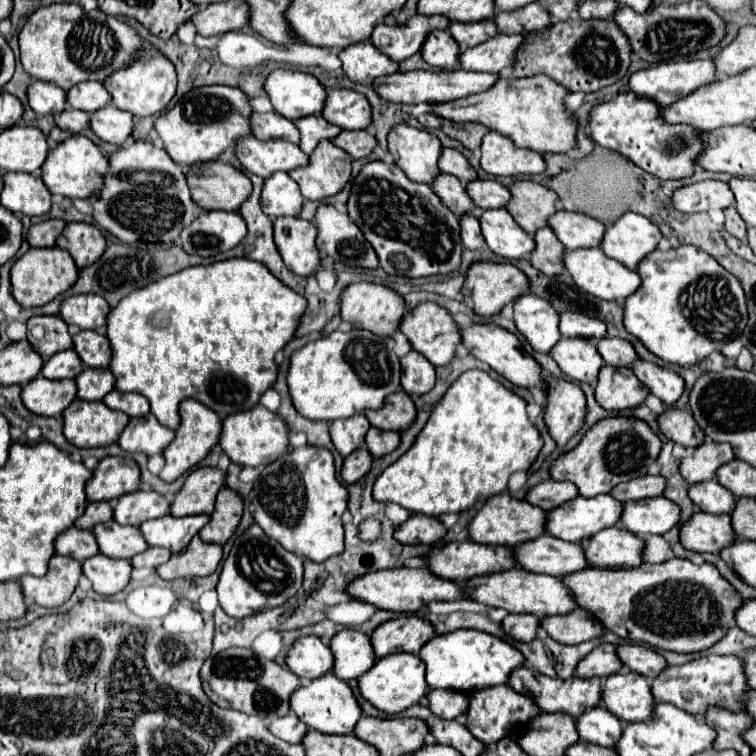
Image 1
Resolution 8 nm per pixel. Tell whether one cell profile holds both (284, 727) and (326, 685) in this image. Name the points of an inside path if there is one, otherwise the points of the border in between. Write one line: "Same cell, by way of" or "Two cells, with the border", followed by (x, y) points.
Two cells, with the border (290, 712), (296, 714), (297, 718), (301, 719), (307, 725), (307, 727)

